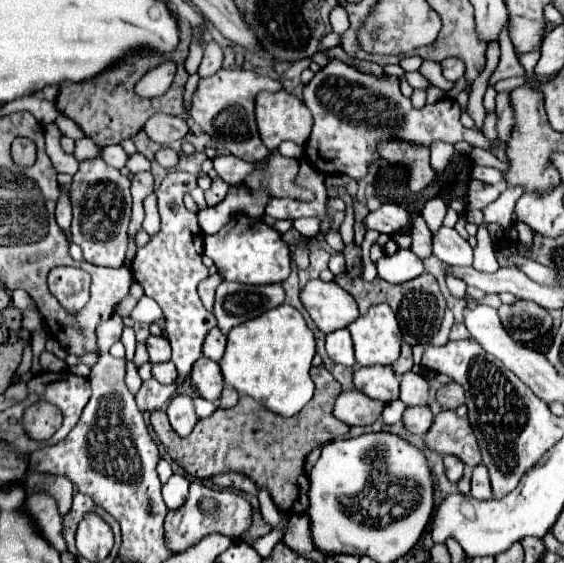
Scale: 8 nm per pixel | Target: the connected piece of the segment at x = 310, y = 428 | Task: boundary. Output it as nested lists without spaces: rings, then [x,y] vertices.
[[[318,366],[318,368],[312,368],[312,380],[316,384],[316,392],[312,396],[312,400],[294,416],[290,418],[278,418],[278,416],[272,416],[264,406],[258,406],[258,402],[254,402],[252,398],[246,398],[246,396],[240,396],[238,404],[230,410],[216,410],[212,416],[204,418],[204,420],[198,420],[194,432],[186,438],[180,438],[170,422],[168,422],[168,416],[164,410],[156,410],[152,412],[150,416],[150,424],[158,436],[158,440],[162,442],[162,446],[166,448],[168,456],[190,476],[194,478],[212,478],[214,474],[218,472],[226,472],[226,470],[236,470],[236,472],[242,472],[246,474],[248,478],[252,478],[256,482],[256,486],[264,486],[268,488],[276,508],[280,510],[286,510],[290,514],[294,512],[306,512],[306,506],[308,506],[308,478],[302,474],[302,460],[306,458],[306,454],[310,450],[314,450],[316,446],[322,446],[330,440],[336,440],[336,438],[342,438],[348,434],[350,426],[340,422],[334,414],[332,414],[332,408],[334,408],[334,402],[336,398],[340,396],[342,392],[342,386],[340,382],[324,368],[324,366]]]

